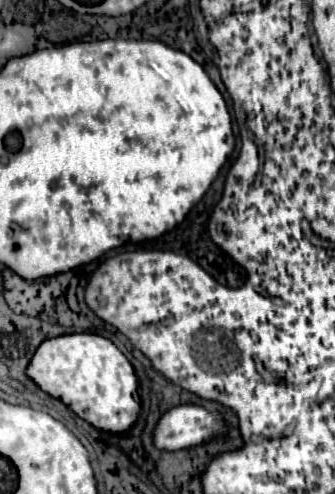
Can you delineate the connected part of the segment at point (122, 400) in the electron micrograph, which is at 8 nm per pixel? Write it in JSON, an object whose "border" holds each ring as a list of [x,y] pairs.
{"border":[[[81,332],[81,334],[63,334],[63,336],[55,336],[55,338],[43,340],[41,346],[37,348],[35,356],[31,358],[29,366],[27,366],[27,376],[43,392],[51,394],[53,398],[59,398],[79,418],[87,420],[97,430],[113,432],[113,434],[125,432],[125,430],[129,430],[133,426],[133,422],[139,416],[139,402],[135,398],[137,376],[133,372],[133,366],[129,364],[129,360],[121,354],[121,350],[111,340],[107,340],[107,338],[99,336],[99,334]]]}

